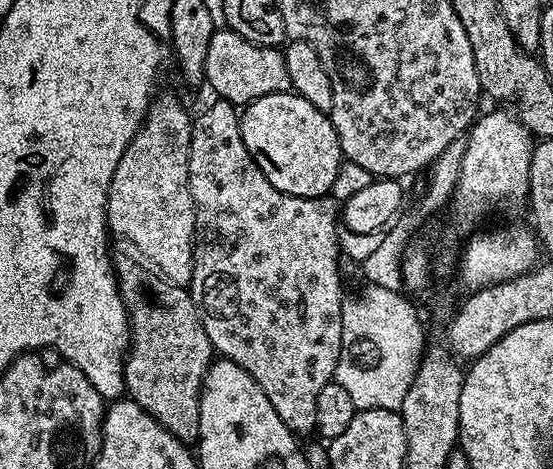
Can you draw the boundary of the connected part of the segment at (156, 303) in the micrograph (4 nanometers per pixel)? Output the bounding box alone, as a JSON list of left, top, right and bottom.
[116,256,215,444]

